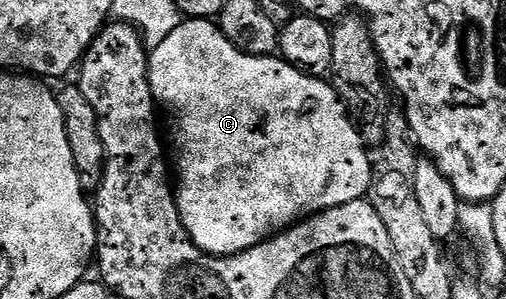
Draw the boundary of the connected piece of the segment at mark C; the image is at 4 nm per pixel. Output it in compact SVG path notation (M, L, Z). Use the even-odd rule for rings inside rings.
M186 19L177 29L171 31L163 42L151 48L149 85L153 91L154 101L164 111L166 108L170 118L173 119L171 160L175 165L175 195L181 221L187 234L195 242L195 246L199 246L209 256L234 256L243 250L251 250L255 245L262 244L265 240L276 236L278 232L284 232L286 228L301 223L310 214L326 212L328 208L366 199L369 189L373 187L375 164L371 156L369 160L370 149L366 145L360 127L355 123L344 100L337 93L336 87L328 79L309 76L304 70L296 68L294 64L289 63L280 55L252 56L239 50L221 33L220 27L212 19Z

